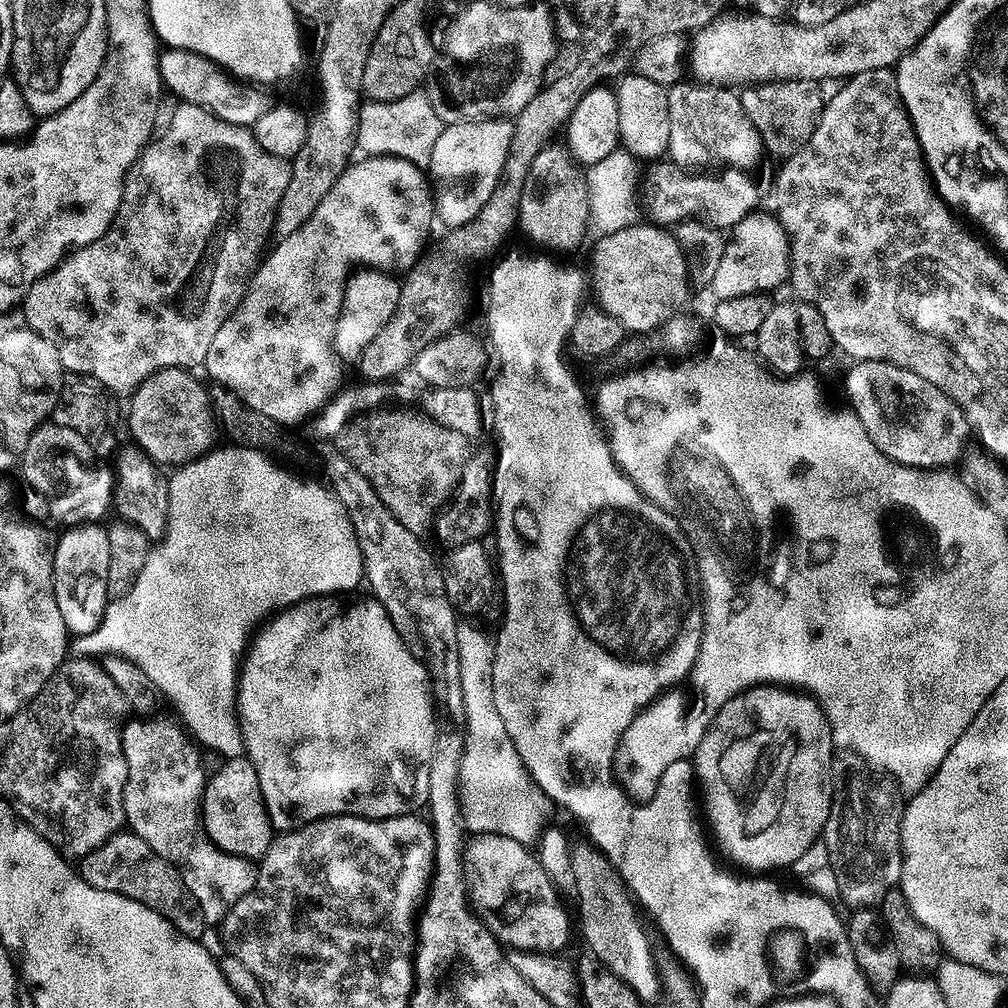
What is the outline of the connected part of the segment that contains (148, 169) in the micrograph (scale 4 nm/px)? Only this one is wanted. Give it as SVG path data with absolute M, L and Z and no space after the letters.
M177 103L172 109L170 126L142 149L140 157L133 162L130 170L124 175L124 189L116 217L112 220L112 227L106 230L106 234L102 234L102 238L81 248L73 248L53 272L38 278L38 282L30 286L22 301L25 325L42 338L46 338L46 342L50 342L54 350L58 350L58 358L69 373L94 380L113 394L135 392L136 387L143 380L150 378L158 370L199 369L203 365L206 354L210 354L210 345L214 343L222 322L226 322L226 318L234 314L234 310L242 302L244 293L248 291L252 274L265 251L264 243L267 240L269 242L273 235L275 212L278 210L282 194L290 185L291 168L291 163L285 157L275 156L262 150L251 127L226 122L197 104Z

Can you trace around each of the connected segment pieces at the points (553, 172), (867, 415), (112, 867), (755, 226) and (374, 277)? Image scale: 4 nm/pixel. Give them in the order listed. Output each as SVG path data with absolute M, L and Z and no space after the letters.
M563 143L548 144L531 163L530 174L526 177L526 186L522 189L518 228L521 233L524 231L524 236L530 243L537 244L548 252L572 252L583 242L584 235L589 235L588 184L584 181L584 172L572 159Z
M857 360L851 367L844 376L844 392L852 403L849 404L851 411L856 413L866 434L872 439L874 446L882 450L882 454L886 454L894 462L902 462L915 468L947 469L959 461L970 440L968 419L945 392L934 386L934 382L926 382L926 378L914 374L914 370L906 370L890 362Z
M131 830L117 832L98 850L82 857L78 864L78 871L87 884L98 890L110 890L110 894L122 894L134 902L142 902L142 906L150 906L150 910L162 914L162 918L169 920L179 932L186 934L191 940L200 940L203 937L204 928L206 929L204 915L198 902L182 882L180 869L174 867L170 862L166 862L166 858L162 858L154 850L150 850L150 846L146 846L146 842L142 842L142 838L138 838L135 832Z
M763 210L752 212L730 230L722 263L714 273L710 292L717 301L754 295L756 292L771 293L780 283L788 280L788 236L775 215L767 216Z
M360 270L348 277L342 310L334 330L334 347L345 365L355 365L362 358L366 346L374 342L378 330L390 322L398 306L400 286L401 281L395 275L375 270Z

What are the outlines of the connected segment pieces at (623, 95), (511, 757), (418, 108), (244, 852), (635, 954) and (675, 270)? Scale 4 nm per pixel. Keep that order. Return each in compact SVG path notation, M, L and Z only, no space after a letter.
M624 74L615 81L614 91L618 104L619 147L636 157L637 161L659 161L667 153L670 142L668 89L658 86L658 82L650 82L650 78Z
M472 622L458 623L458 659L462 673L462 698L466 705L466 730L464 731L464 749L458 770L458 797L462 824L469 833L498 834L502 838L514 838L514 842L532 846L539 841L549 827L548 815L554 811L554 805L546 793L534 782L534 778L526 770L514 742L510 742L510 734L506 734L506 725L498 715L498 706L494 706L494 650L493 637L487 636Z
M421 91L411 92L410 95L400 99L389 101L365 101L359 110L359 122L357 124L356 143L357 149L365 155L388 155L402 158L425 169L434 150L434 145L438 140L444 125L436 114L434 108L425 93Z
M247 757L224 760L221 767L207 779L201 800L204 831L222 851L250 861L263 859L274 839L274 829L265 809L258 783L258 774Z
M591 842L571 845L570 866L574 866L574 882L578 885L578 894L574 901L576 912L580 915L580 932L584 935L586 948L593 951L604 967L613 972L623 984L628 984L642 998L649 998L660 990L658 972L656 976L656 960L648 946L648 938L644 934L634 912L630 894L618 869L607 860L604 853Z
M637 222L609 236L600 236L597 241L592 252L590 292L596 295L595 303L604 308L606 314L614 314L614 318L622 322L625 333L651 334L683 309L680 307L687 302L690 293L688 271L686 258L682 258L680 244L671 231L650 222Z

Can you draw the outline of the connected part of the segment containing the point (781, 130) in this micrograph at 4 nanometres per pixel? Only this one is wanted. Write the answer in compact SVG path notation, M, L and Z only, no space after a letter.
M775 80L769 84L745 87L739 93L742 110L746 110L746 118L750 118L754 130L758 130L769 157L793 156L806 146L806 142L810 142L810 134L814 134L826 103L825 93L820 93L820 88L815 80Z

